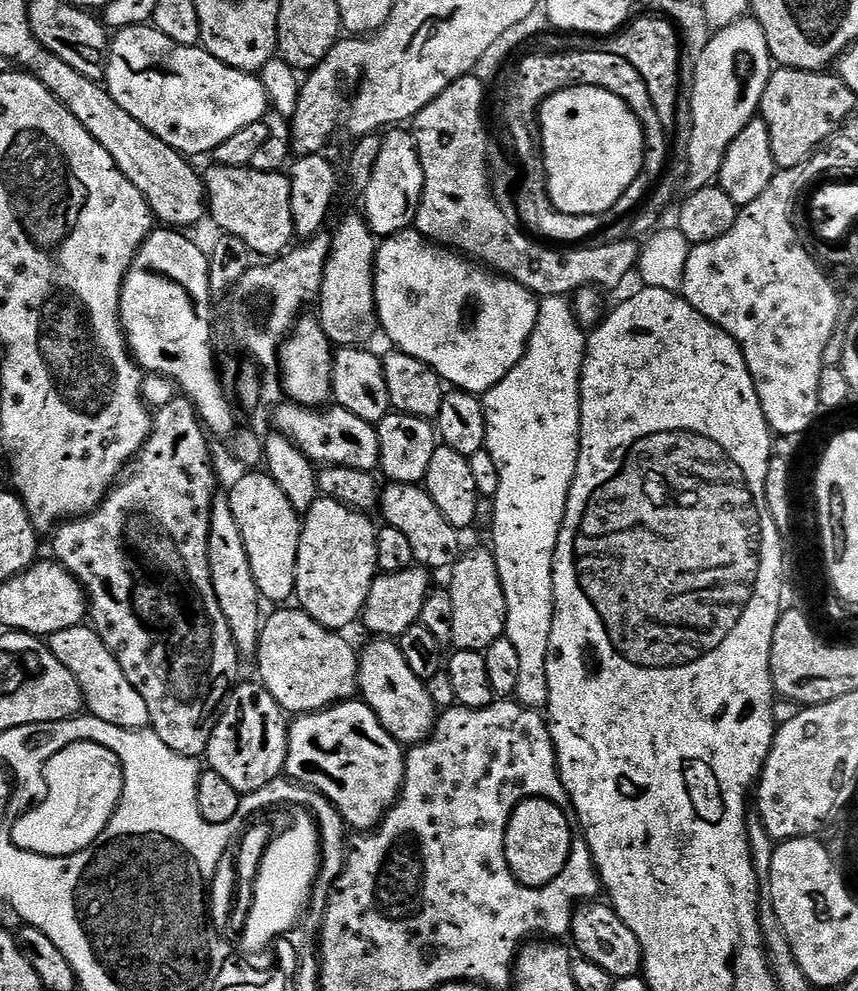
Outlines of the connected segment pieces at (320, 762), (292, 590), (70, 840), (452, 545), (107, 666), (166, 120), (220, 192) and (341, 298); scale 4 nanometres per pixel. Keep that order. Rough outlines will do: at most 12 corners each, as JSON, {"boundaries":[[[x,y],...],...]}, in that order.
{"boundaries":[[[353,698],[291,721],[284,772],[349,829],[404,786],[401,744]],[[269,475],[227,493],[265,601],[296,595],[302,516]],[[88,740],[42,770],[47,794],[11,825],[15,848],[68,857],[124,795],[118,756]],[[420,484],[383,485],[379,515],[425,570],[450,570],[461,533]],[[91,626],[47,637],[84,708],[119,728],[149,727],[146,702]],[[154,26],[108,46],[108,93],[185,157],[269,115],[259,75]],[[211,165],[210,220],[275,258],[294,240],[284,172]],[[363,215],[332,236],[318,319],[336,346],[378,321],[377,237]]]}

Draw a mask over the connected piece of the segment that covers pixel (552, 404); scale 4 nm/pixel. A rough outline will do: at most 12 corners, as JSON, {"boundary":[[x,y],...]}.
{"boundary":[[545,296],[483,393],[515,699],[543,709],[586,328]]}

